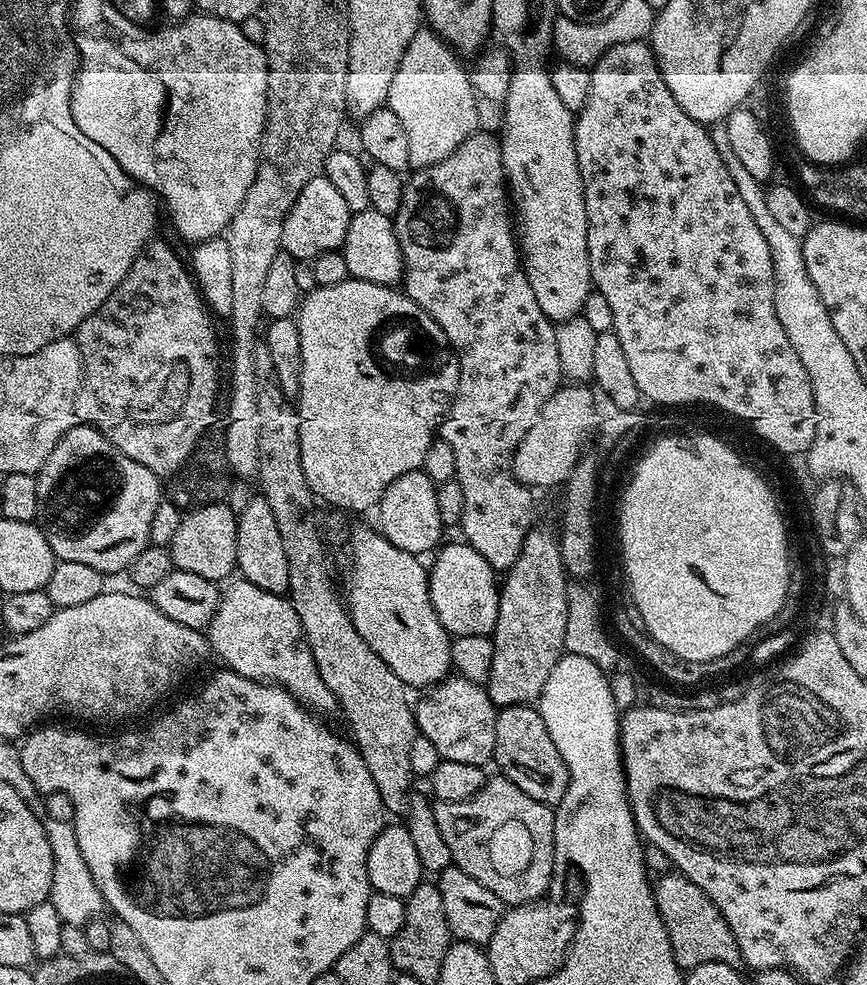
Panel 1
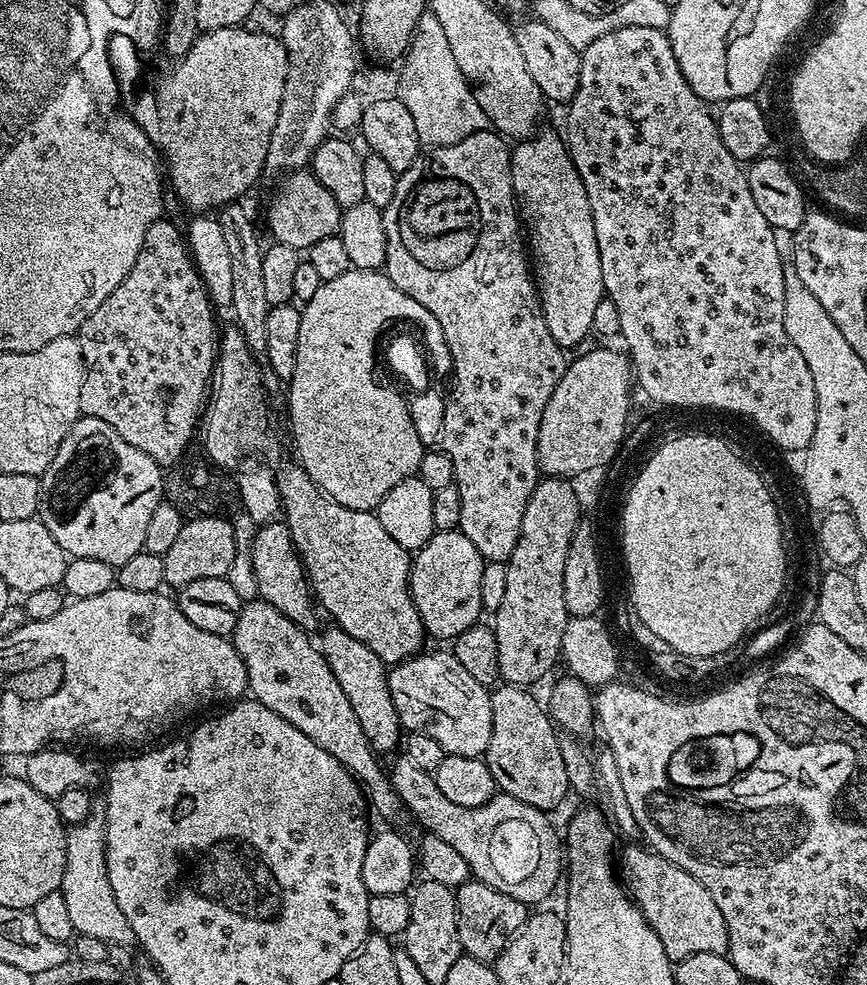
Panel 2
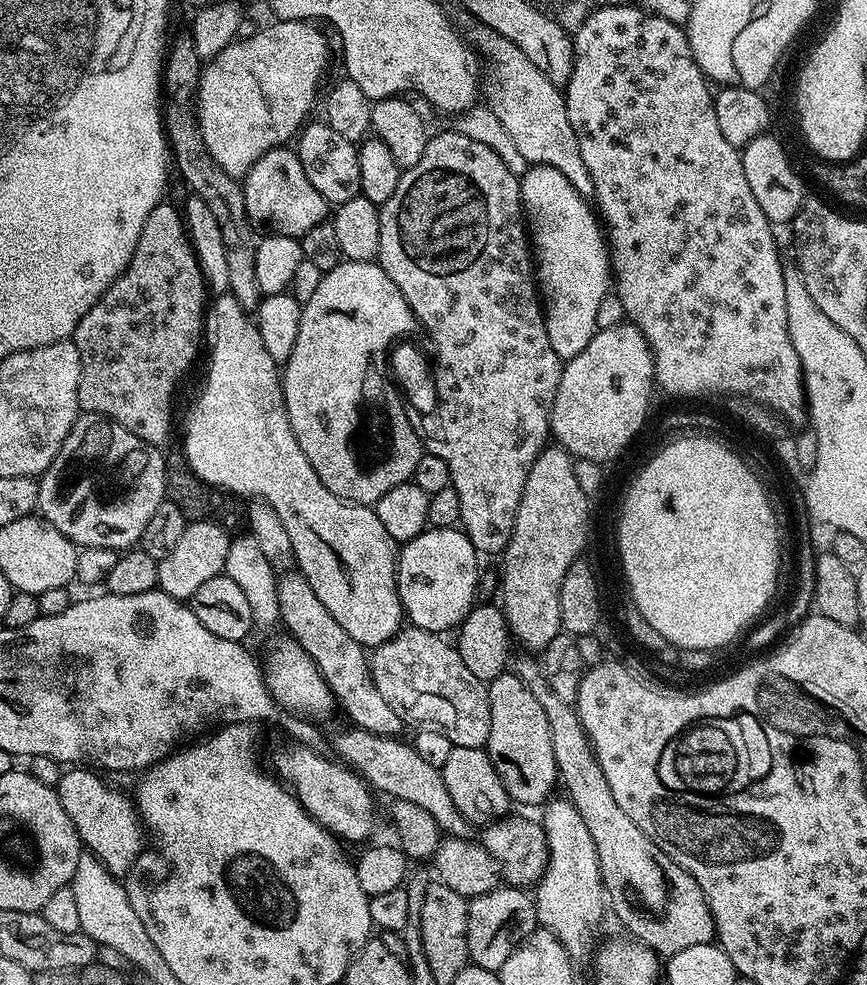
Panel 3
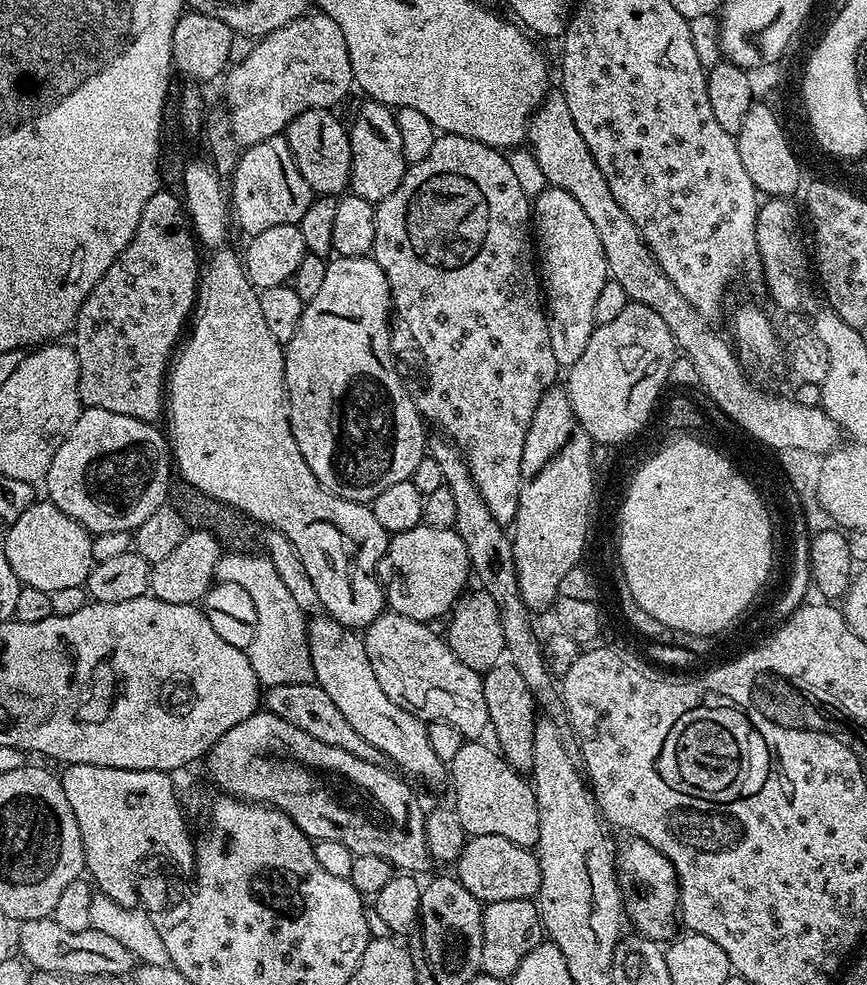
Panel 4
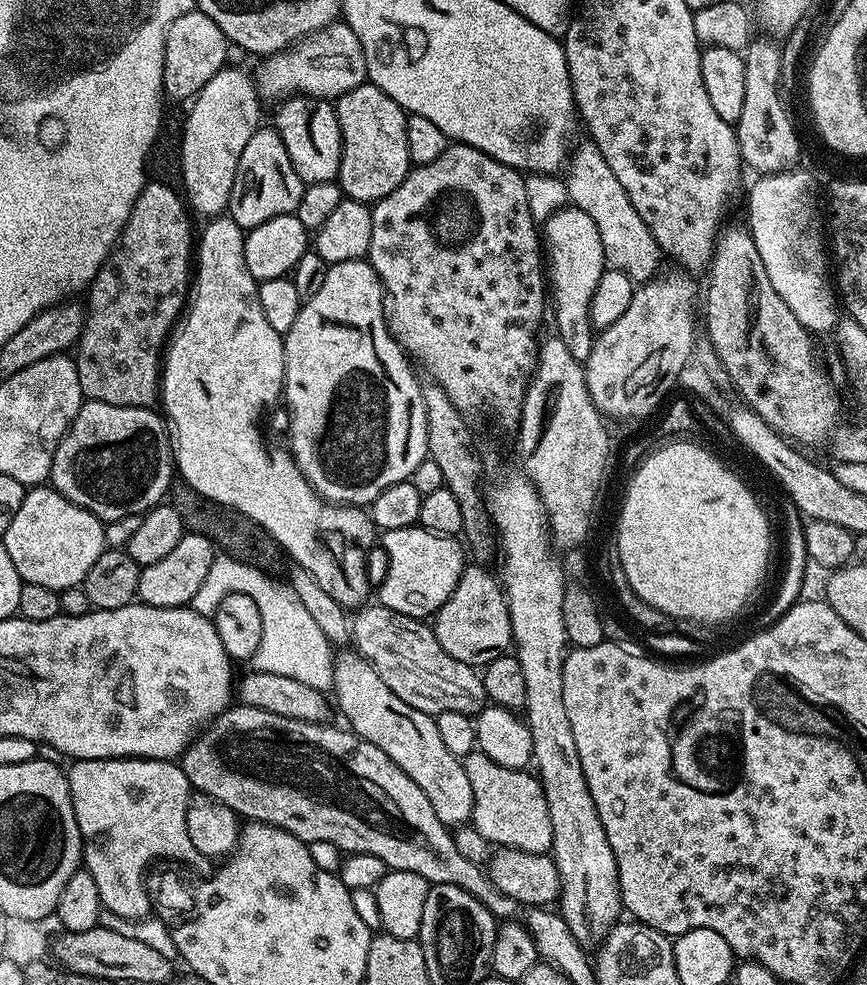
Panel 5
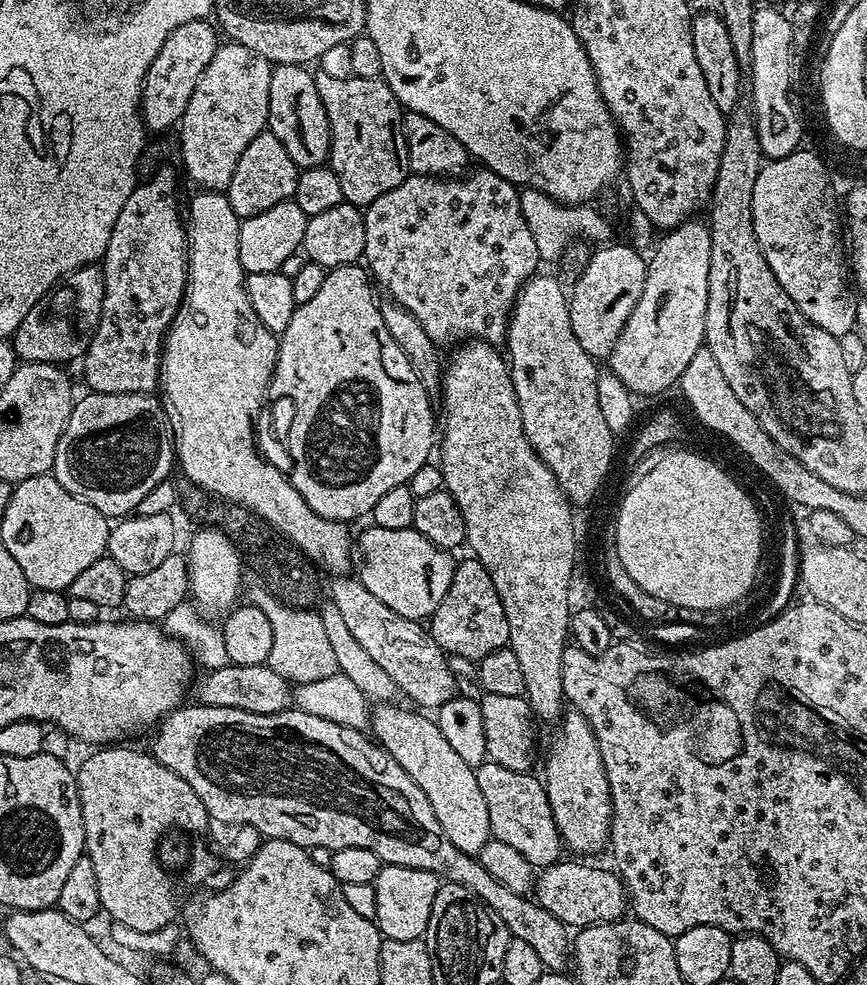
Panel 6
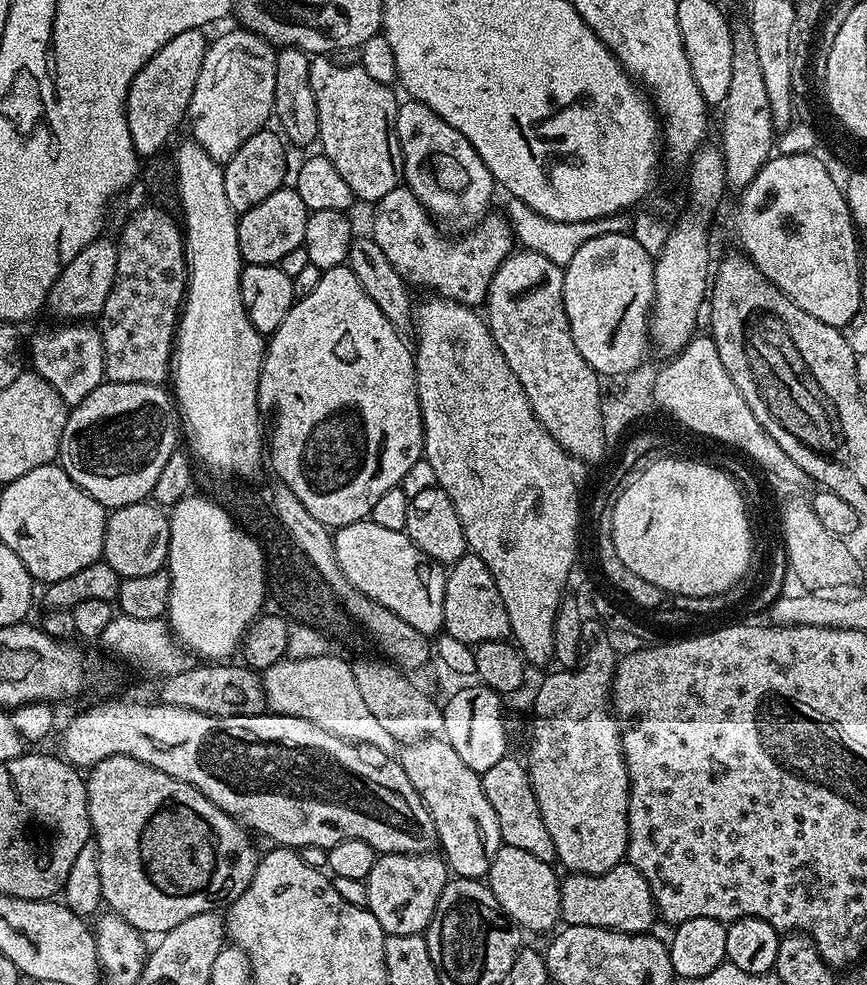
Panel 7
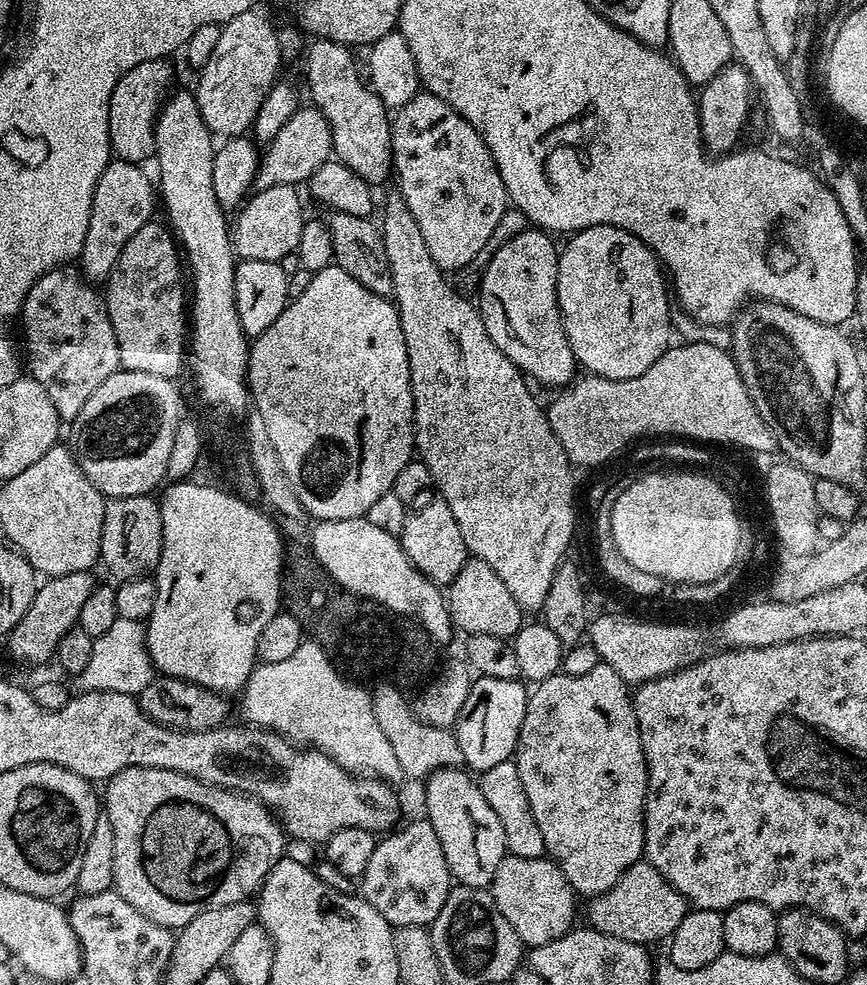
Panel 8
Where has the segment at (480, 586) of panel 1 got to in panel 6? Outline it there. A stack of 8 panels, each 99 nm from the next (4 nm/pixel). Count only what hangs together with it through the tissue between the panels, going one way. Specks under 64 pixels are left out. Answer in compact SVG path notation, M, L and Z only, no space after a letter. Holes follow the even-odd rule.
M368 526L360 540L358 536L358 578L366 590L370 590L378 602L386 602L390 610L411 620L424 622L438 610L442 598L446 598L446 590L450 590L456 569L452 556L451 551L434 546L434 542L427 540L413 527L386 530Z

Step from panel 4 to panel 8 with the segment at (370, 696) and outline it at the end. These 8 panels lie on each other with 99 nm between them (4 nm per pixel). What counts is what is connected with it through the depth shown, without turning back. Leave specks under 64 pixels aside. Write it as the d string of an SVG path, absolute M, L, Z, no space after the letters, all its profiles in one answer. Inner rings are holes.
M459 767L440 768L427 777L423 785L424 808L428 811L426 819L434 826L438 842L442 842L442 854L446 854L446 866L453 881L471 888L488 888L494 870L498 870L498 862L502 862L506 854L506 834L502 834L498 814L494 814L490 802L482 798L479 783L467 771L460 771L464 770Z

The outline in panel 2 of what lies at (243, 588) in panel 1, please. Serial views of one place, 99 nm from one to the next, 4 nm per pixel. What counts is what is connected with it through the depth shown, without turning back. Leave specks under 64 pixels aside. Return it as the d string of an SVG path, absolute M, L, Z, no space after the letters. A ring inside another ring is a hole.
M255 598L241 607L230 639L246 666L248 692L255 700L262 702L262 706L270 706L274 714L282 714L290 726L298 726L306 738L318 742L322 750L338 758L360 781L371 811L396 826L406 816L402 798L398 798L385 765L384 768L380 765L381 757L369 746L350 701L313 637L290 622L282 610L274 610L265 600Z

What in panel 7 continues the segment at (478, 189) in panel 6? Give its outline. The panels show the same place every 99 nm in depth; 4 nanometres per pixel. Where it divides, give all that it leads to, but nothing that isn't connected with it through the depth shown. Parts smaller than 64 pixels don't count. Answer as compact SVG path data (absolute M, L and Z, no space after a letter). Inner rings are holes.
M407 186L390 190L386 198L375 201L374 208L376 213L372 216L370 235L394 270L398 270L408 285L429 288L429 293L459 304L483 305L498 266L502 266L504 259L514 251L512 226L504 214L489 214L475 228L465 231L461 240L447 240Z

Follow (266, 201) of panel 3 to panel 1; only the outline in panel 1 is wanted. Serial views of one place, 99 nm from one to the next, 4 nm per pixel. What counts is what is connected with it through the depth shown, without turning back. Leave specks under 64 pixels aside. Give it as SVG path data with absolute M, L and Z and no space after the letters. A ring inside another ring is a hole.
M323 174L310 178L310 182L302 186L302 194L298 194L298 202L294 202L282 226L280 247L283 251L289 252L298 262L308 262L312 257L323 252L343 249L352 214L340 191Z

